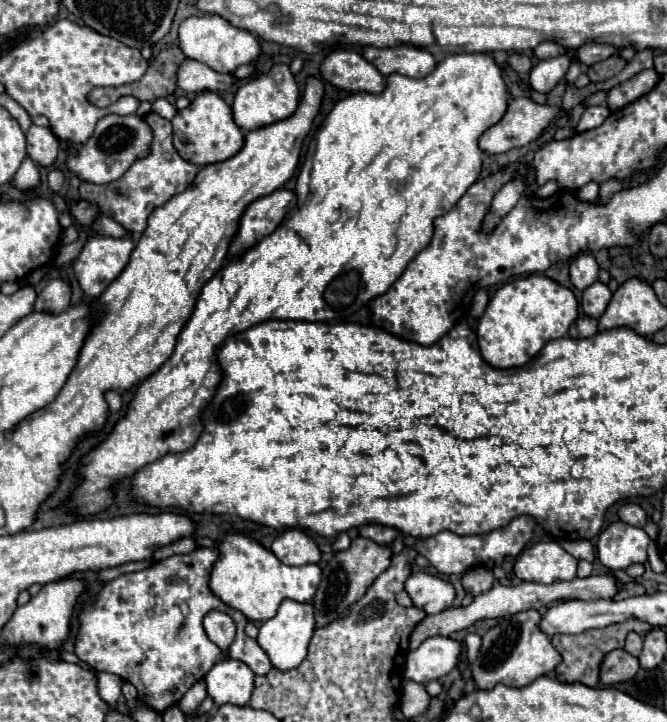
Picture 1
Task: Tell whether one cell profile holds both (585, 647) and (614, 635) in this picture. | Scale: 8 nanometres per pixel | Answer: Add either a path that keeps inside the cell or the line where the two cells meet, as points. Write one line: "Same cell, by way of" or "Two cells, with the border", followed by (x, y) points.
Same cell, by way of (599, 642)

